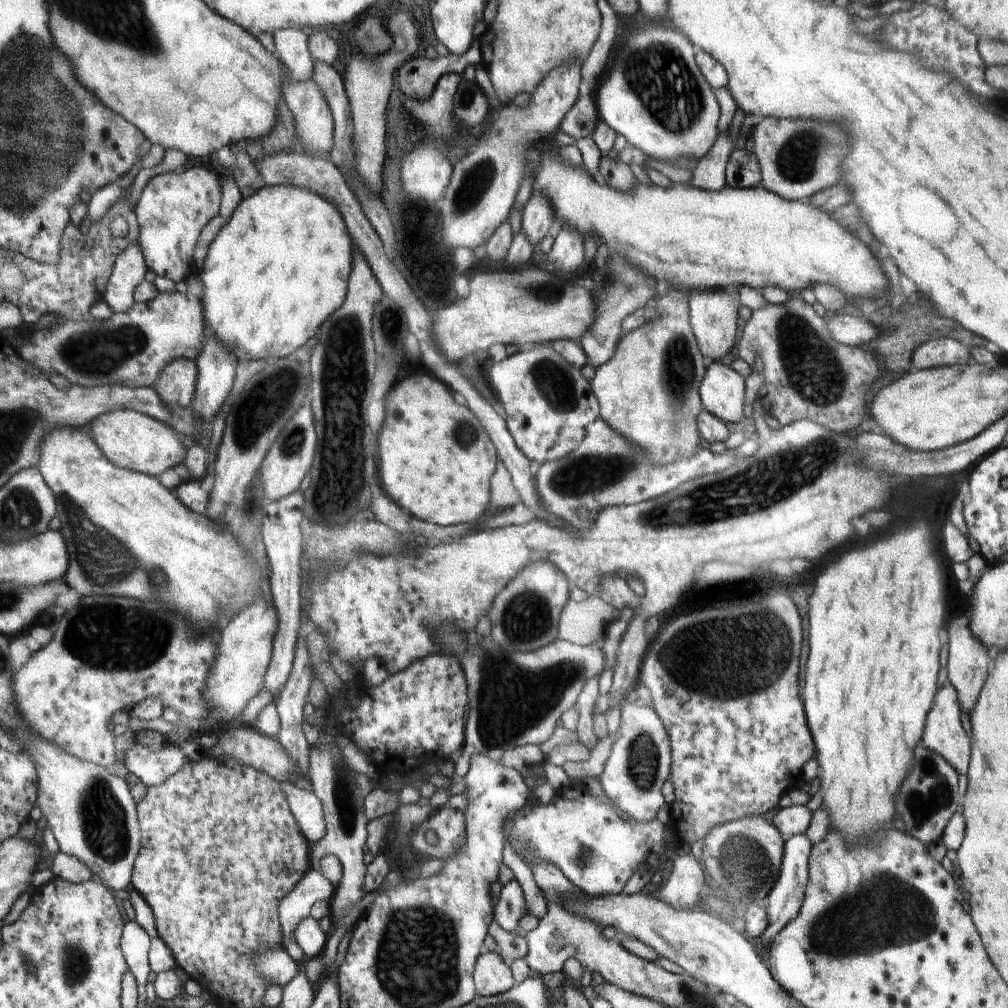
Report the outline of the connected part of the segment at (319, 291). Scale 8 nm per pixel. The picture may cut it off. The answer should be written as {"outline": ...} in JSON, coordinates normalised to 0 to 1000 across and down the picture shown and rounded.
{"outline":[[[262,184],[254,192],[238,199],[226,220],[207,243],[197,275],[201,284],[198,298],[201,304],[201,321],[210,328],[208,335],[212,334],[221,340],[236,359],[265,357],[266,354],[284,356],[284,353],[292,350],[298,343],[308,339],[308,335],[318,324],[317,321],[323,319],[323,315],[327,315],[343,300],[341,296],[344,296],[345,272],[348,272],[350,262],[349,244],[345,236],[343,219],[327,199],[321,198],[321,195],[316,192],[290,184]]]}

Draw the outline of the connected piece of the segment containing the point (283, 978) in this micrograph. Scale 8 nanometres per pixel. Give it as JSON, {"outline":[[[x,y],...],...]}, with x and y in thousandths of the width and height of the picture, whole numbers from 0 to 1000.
{"outline":[[[280,937],[274,942],[259,943],[253,949],[253,955],[268,976],[281,978],[297,965],[296,959],[293,958]]]}

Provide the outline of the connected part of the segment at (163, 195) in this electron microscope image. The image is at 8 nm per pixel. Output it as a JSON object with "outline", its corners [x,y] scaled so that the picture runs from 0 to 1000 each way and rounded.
{"outline":[[[190,165],[179,172],[165,172],[155,174],[145,185],[141,196],[139,196],[135,209],[140,222],[140,233],[138,241],[146,254],[146,261],[149,268],[159,274],[166,274],[175,280],[183,279],[190,264],[190,252],[192,244],[196,240],[198,228],[204,224],[204,220],[216,212],[218,202],[218,181],[214,173],[200,165]]]}

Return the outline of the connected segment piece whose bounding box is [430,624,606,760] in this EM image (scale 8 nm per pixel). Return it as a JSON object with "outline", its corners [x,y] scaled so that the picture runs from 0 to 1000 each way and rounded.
{"outline":[[[438,619],[435,625],[427,627],[429,633],[437,639],[438,650],[449,651],[456,657],[456,663],[462,668],[464,687],[466,688],[466,709],[464,710],[462,746],[480,748],[488,754],[497,754],[503,744],[520,738],[538,739],[546,733],[552,721],[552,715],[558,708],[570,701],[573,688],[579,683],[583,673],[589,673],[599,666],[601,653],[594,641],[576,641],[560,635],[551,637],[528,647],[498,645],[488,637],[488,645],[482,645],[482,639],[473,639],[468,643],[462,637],[462,631],[456,623],[448,619]]]}

